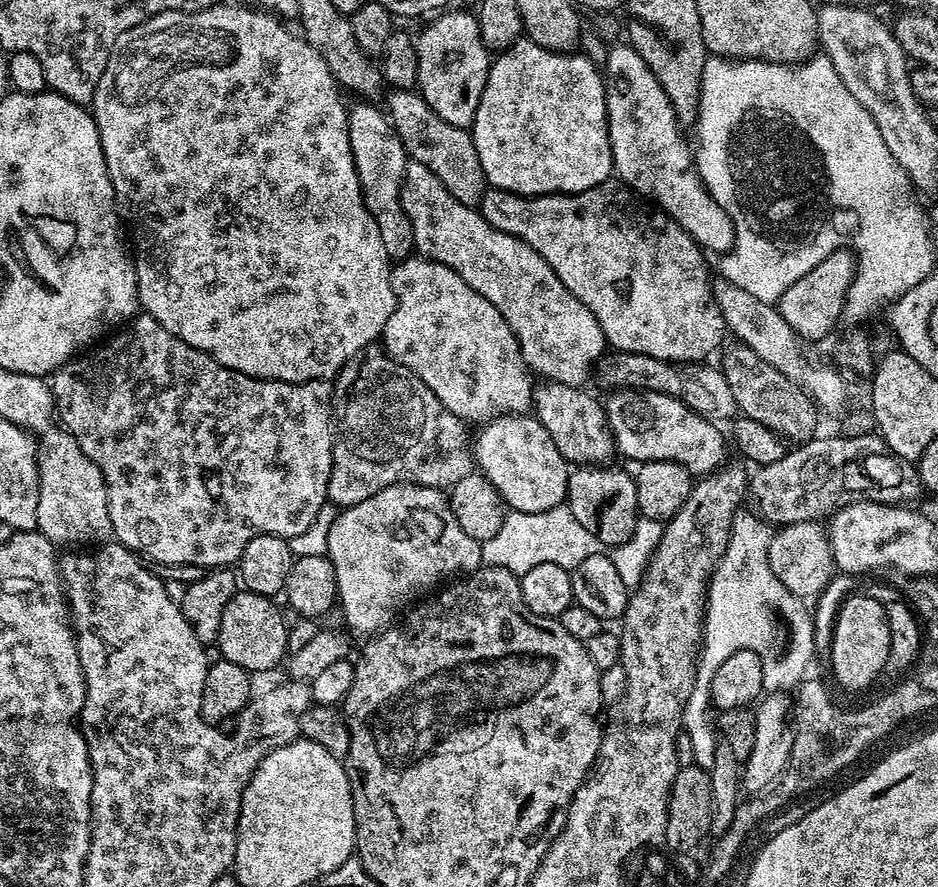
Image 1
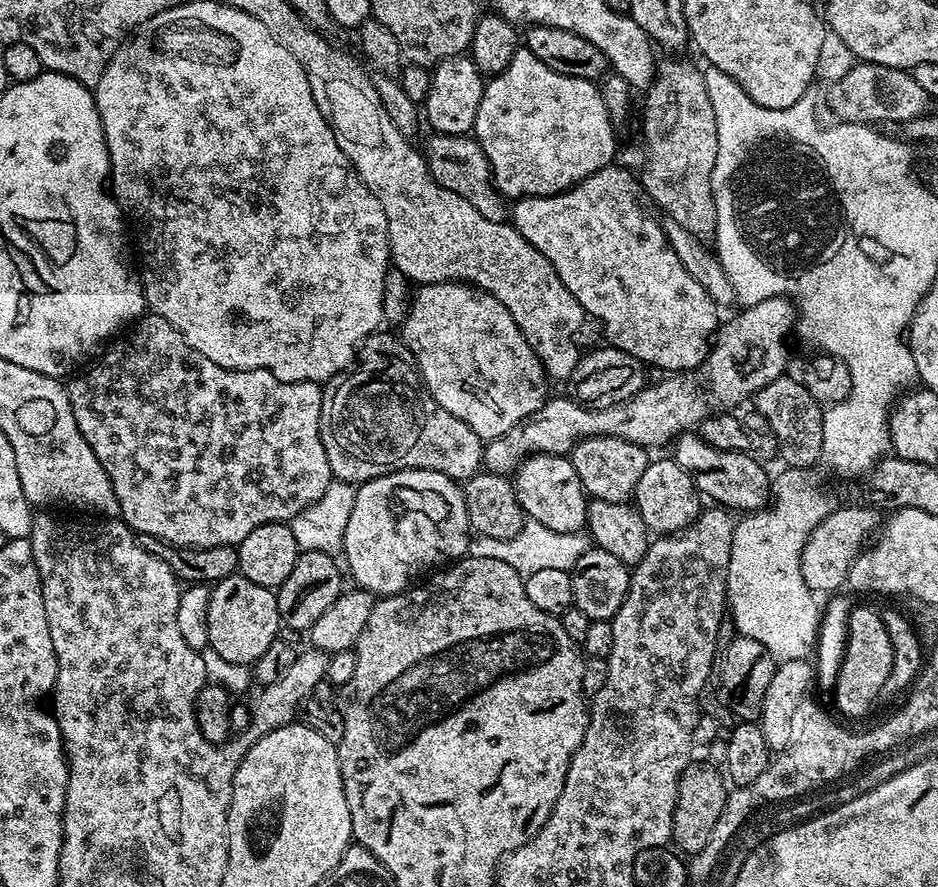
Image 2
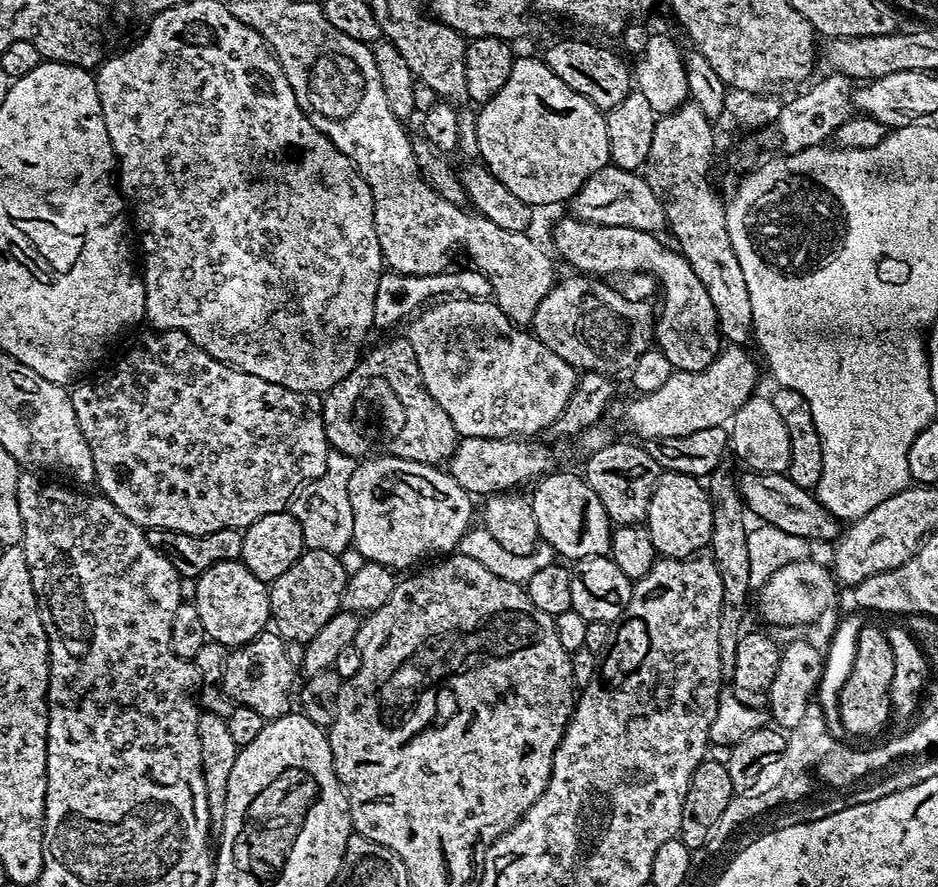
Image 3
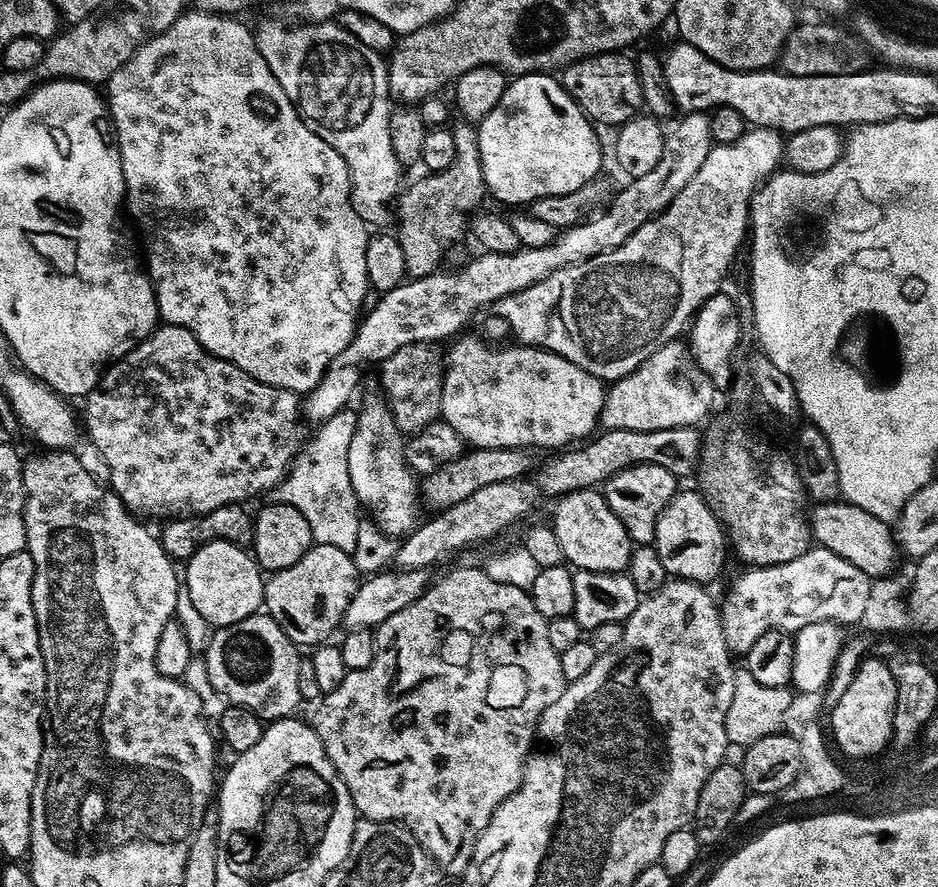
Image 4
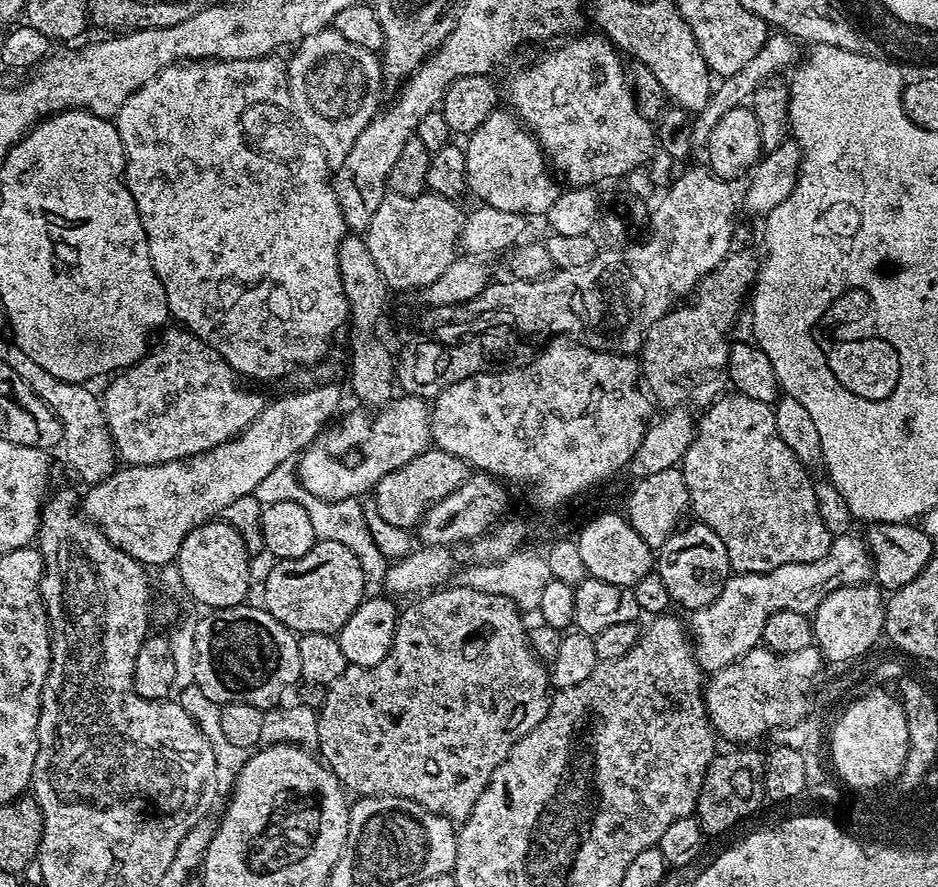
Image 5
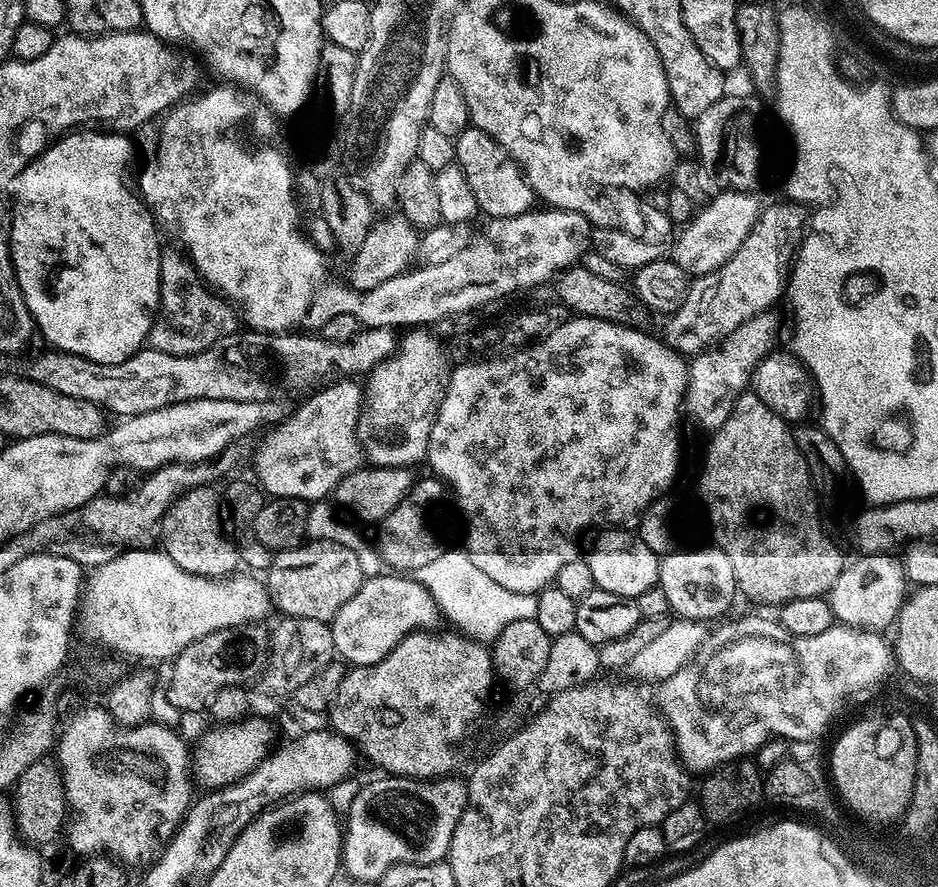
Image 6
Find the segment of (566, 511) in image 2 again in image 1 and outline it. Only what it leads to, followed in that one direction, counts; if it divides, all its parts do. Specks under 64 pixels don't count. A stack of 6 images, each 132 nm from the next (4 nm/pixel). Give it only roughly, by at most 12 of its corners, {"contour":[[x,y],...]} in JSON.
{"contour":[[532,414],[474,436],[474,464],[514,512],[568,499],[568,461]]}

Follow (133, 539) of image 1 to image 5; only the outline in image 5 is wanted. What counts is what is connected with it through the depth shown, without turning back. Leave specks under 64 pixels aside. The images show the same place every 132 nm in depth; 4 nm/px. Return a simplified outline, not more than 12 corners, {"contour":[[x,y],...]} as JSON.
{"contour":[[168,326],[102,392],[117,457],[165,464],[233,440],[266,403]]}

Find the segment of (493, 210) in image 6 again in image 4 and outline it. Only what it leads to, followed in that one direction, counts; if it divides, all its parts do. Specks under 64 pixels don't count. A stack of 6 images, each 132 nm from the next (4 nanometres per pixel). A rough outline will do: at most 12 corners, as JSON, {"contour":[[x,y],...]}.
{"contour":[[555,75],[509,79],[476,129],[487,195],[574,194],[593,121]]}

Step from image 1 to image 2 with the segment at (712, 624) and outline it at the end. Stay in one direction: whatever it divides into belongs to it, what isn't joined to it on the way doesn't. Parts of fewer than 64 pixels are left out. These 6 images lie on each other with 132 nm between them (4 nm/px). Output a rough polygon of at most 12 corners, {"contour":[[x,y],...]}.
{"contour":[[782,471],[741,515],[728,567],[737,633],[781,660],[817,646],[802,578],[808,536],[834,507]]}

